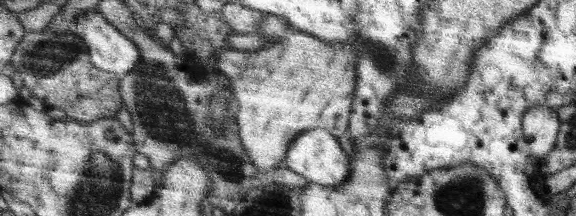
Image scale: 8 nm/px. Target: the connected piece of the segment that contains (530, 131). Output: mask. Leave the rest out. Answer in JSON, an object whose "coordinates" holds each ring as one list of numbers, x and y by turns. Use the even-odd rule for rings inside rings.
{"coordinates":[[535,105,524,114,523,128,533,154,544,159,545,155,555,149,554,141,560,127,555,109]]}

